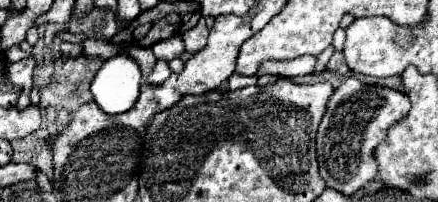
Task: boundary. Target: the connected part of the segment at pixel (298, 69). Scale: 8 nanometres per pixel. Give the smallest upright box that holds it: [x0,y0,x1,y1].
[256,56,316,78]

